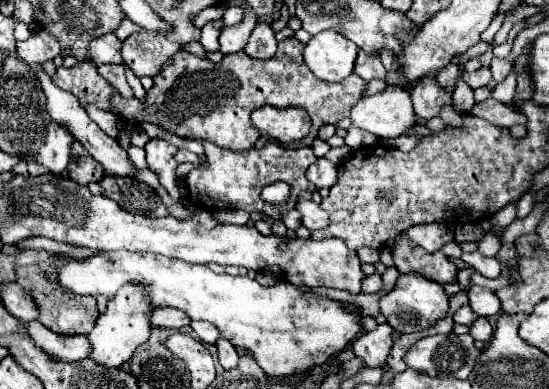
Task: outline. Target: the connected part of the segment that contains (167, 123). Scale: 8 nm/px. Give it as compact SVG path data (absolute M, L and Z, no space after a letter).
M296 37L280 41L276 55L268 61L258 61L248 57L244 51L238 51L224 55L220 63L212 63L210 59L200 59L182 49L153 78L152 89L142 101L136 97L126 99L114 91L110 97L110 111L128 123L148 121L178 137L210 141L230 151L248 151L256 143L256 129L250 123L250 113L256 107L300 107L312 119L312 143L322 125L334 125L348 117L350 107L364 95L368 81L356 73L342 83L322 81L306 67L302 61L302 51L304 43Z

